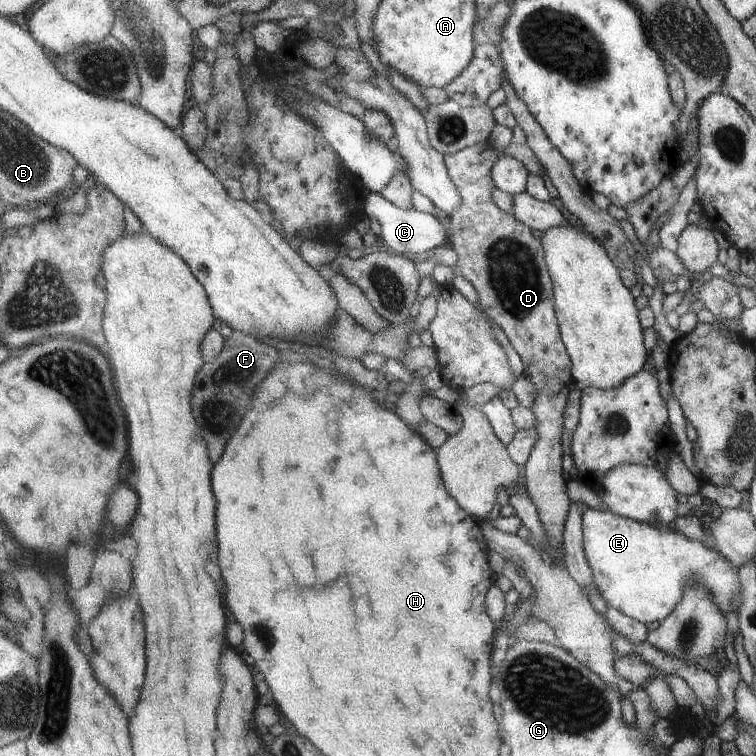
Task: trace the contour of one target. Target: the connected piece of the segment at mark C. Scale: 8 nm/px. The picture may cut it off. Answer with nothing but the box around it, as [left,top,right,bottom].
[364,193,447,256]

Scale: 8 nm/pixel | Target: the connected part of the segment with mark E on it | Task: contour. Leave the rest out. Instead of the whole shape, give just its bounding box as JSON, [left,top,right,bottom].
[583,507,739,624]

